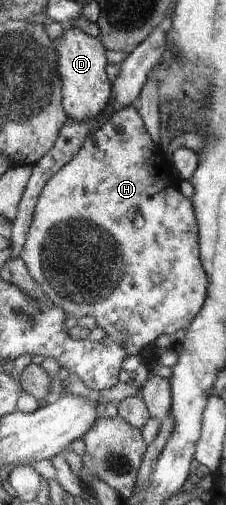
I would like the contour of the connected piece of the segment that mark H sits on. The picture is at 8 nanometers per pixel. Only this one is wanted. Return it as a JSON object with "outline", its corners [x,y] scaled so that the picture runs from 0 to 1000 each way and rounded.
{"outline":[[[558,210],[549,216],[496,222],[487,238],[434,257],[398,261],[363,285],[363,293],[257,341],[230,345],[177,380],[146,422],[142,444],[115,459],[115,477],[88,499],[88,513],[106,519],[142,552],[181,568],[199,586],[248,606],[274,606],[305,628],[354,632],[398,624],[425,634],[429,646],[469,657],[491,677],[527,679],[562,703],[624,703],[624,695],[677,681],[717,663],[770,663],[788,653],[841,650],[850,634],[885,618],[912,596],[916,576],[929,572],[929,550],[898,529],[885,507],[885,475],[876,473],[876,444],[858,428],[858,412],[796,380],[788,380],[788,352],[841,358],[876,335],[881,309],[858,297],[823,291],[774,295],[765,317],[717,305],[708,289],[673,275],[628,230],[597,214]]]}

